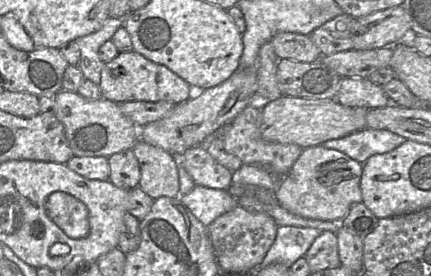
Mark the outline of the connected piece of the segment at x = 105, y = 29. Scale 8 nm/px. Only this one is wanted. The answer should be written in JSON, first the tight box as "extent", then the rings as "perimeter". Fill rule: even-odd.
{"extent":[76,18,124,85],"perimeter":[[[108,18],[99,31],[76,40],[80,49],[78,67],[85,79],[100,85],[101,72],[105,63],[99,58],[99,50],[107,41],[112,40],[115,32],[122,26],[124,26],[124,20]]]}

